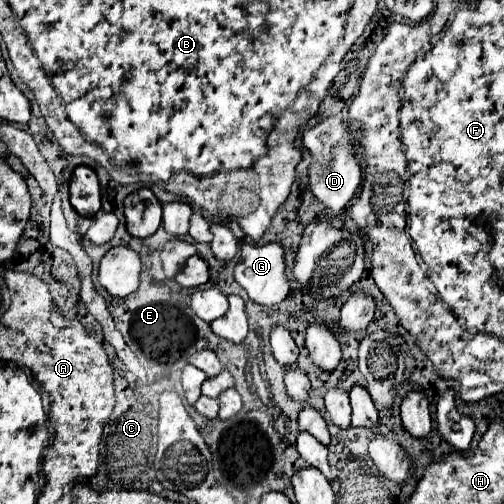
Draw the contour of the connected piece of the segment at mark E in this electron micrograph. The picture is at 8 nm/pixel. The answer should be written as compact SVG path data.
M121 220L113 240L109 242L109 246L101 246L101 250L105 252L107 248L113 246L129 246L133 248L143 262L143 270L141 270L141 284L139 288L129 294L127 298L113 298L109 302L109 310L117 322L117 328L129 338L133 338L139 348L143 350L143 354L147 358L159 360L161 364L169 364L175 366L175 370L183 368L187 364L187 358L197 352L197 350L213 350L217 352L221 364L229 370L229 372L241 372L241 364L249 364L249 366L259 366L271 360L273 352L261 352L259 342L253 340L245 340L243 344L233 344L229 340L223 340L221 336L215 336L213 330L209 328L207 322L203 322L201 318L197 318L197 314L191 310L191 300L189 300L189 292L179 288L173 280L169 280L163 274L163 266L159 260L159 254L165 246L165 242L173 238L169 232L165 232L163 228L159 228L151 238L131 238L131 234L125 230L125 220Z

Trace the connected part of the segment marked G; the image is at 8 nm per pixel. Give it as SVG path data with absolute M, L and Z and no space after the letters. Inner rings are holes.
M269 242L263 246L243 244L241 246L241 260L235 266L235 280L247 290L249 298L261 306L273 306L287 298L291 286L285 274L285 252L283 246L277 242Z

